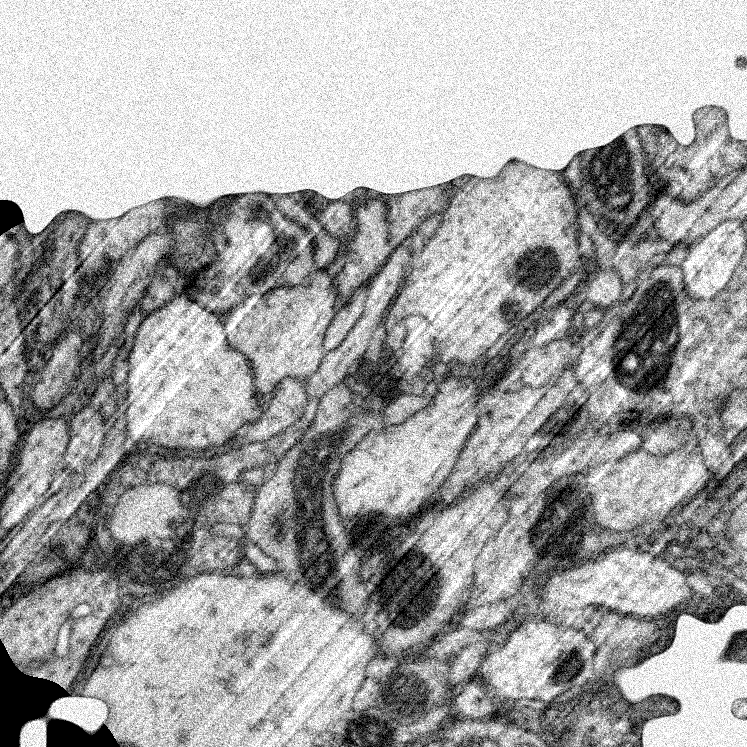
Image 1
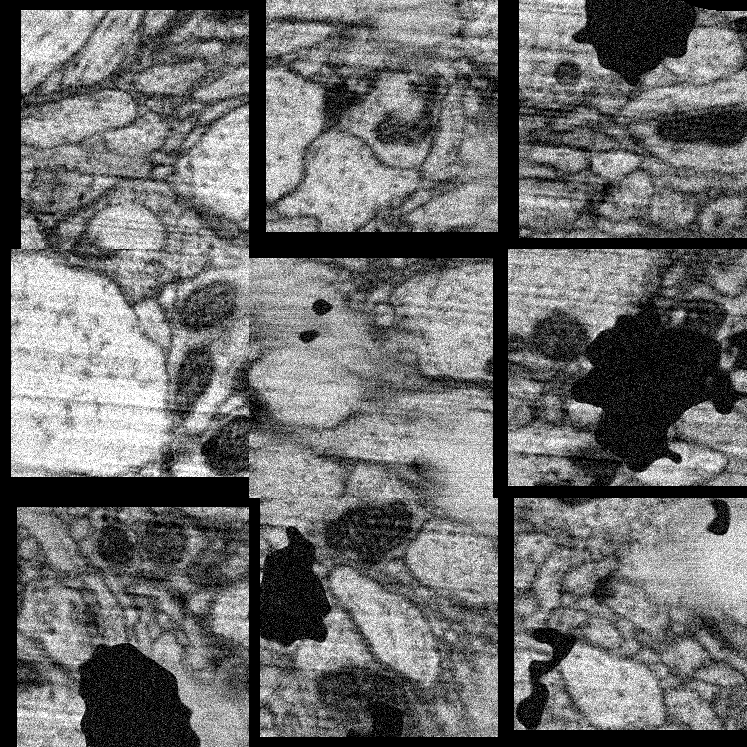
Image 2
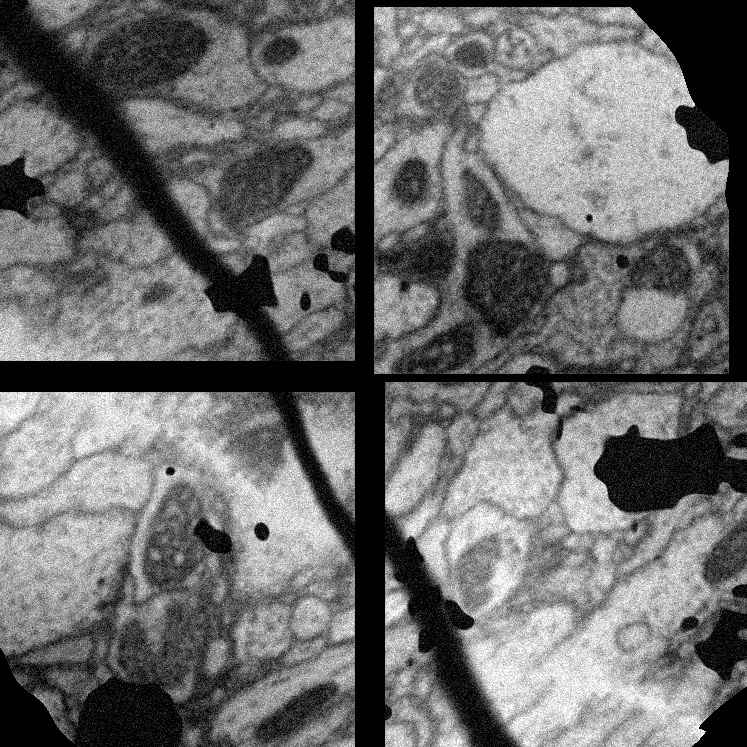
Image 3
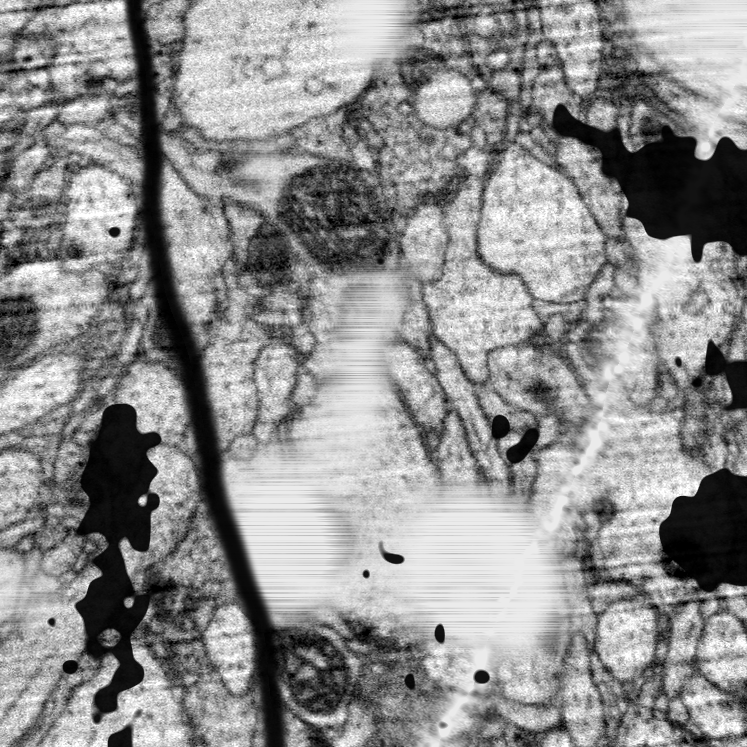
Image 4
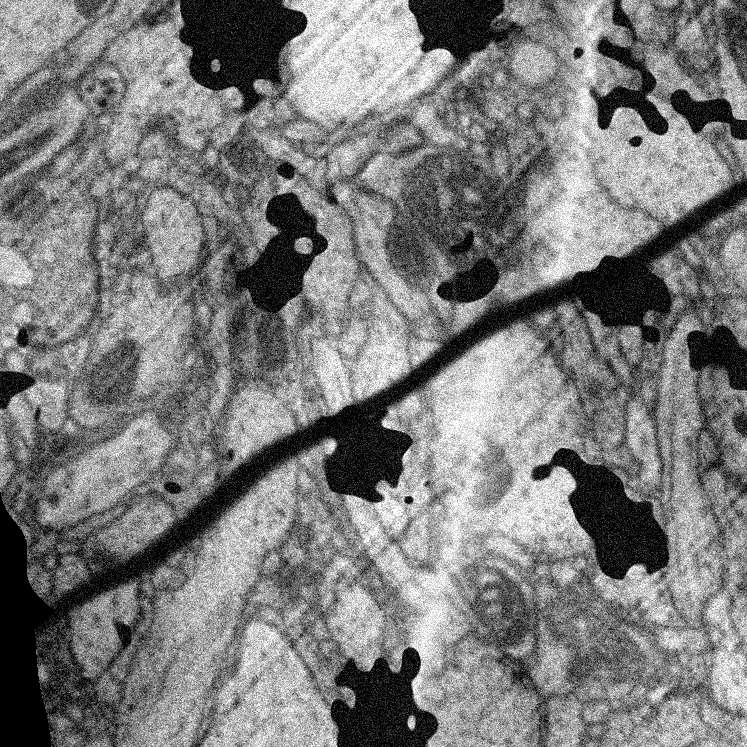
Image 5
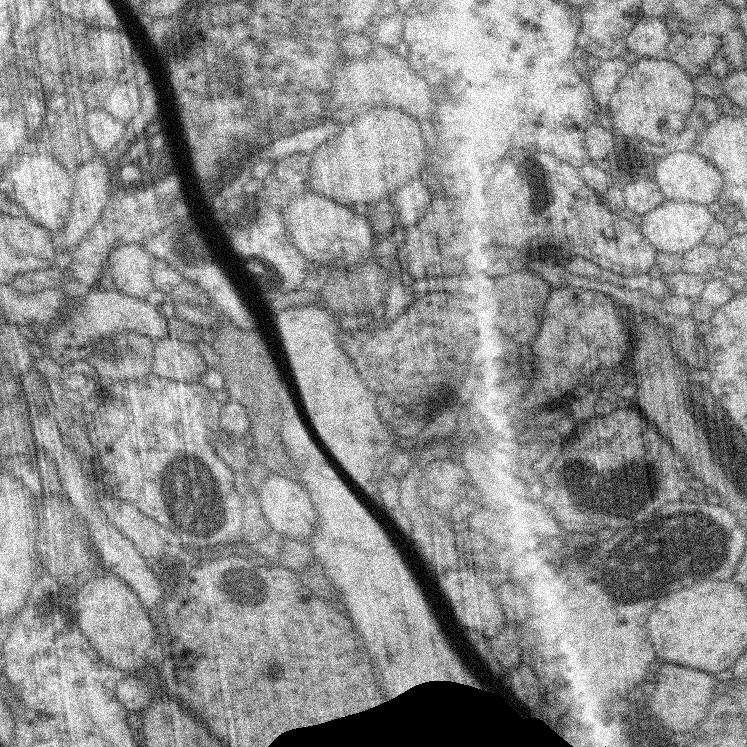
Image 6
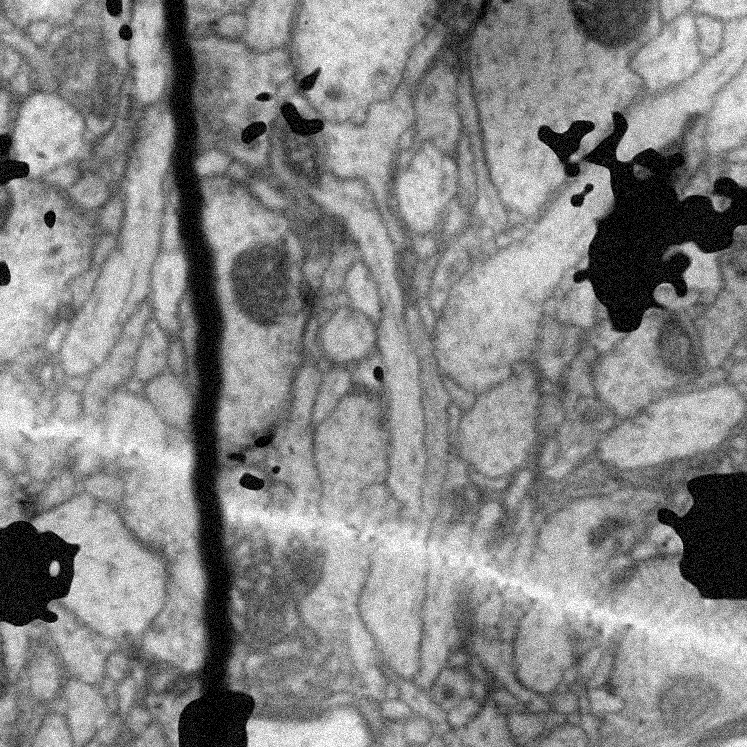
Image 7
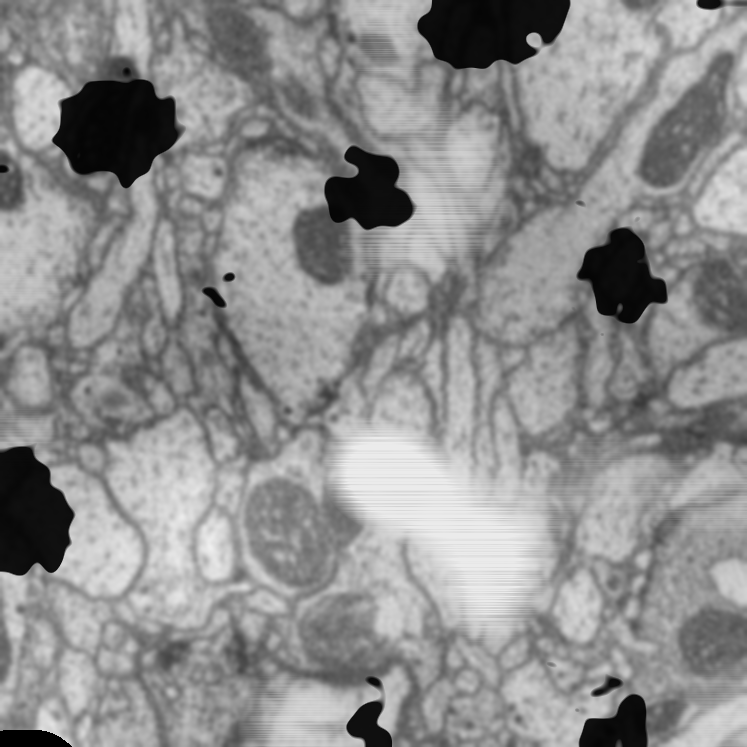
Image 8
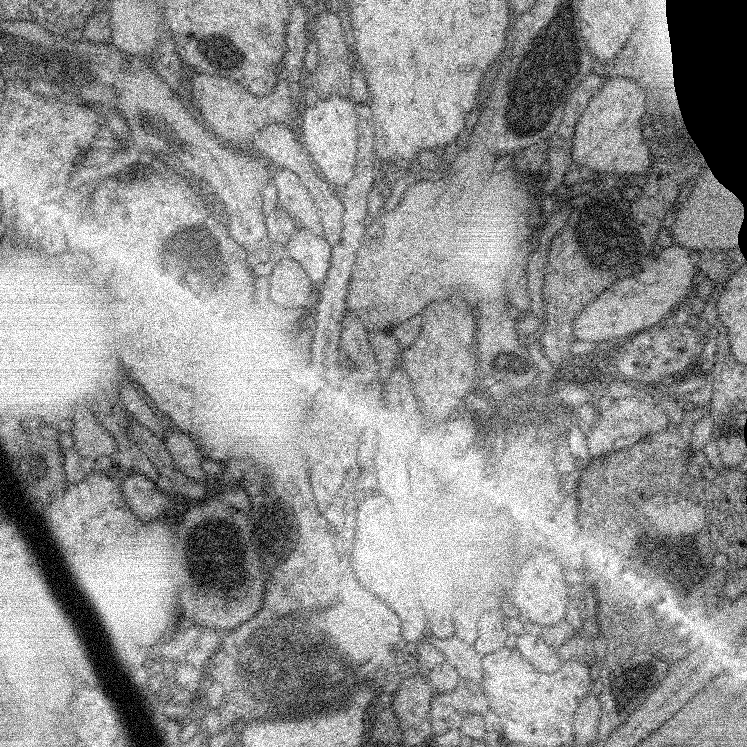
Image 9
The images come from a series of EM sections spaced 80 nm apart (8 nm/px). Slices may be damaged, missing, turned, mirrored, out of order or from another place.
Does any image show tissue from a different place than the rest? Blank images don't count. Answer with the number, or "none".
6

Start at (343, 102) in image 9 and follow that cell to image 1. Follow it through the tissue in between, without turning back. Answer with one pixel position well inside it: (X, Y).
(708, 267)

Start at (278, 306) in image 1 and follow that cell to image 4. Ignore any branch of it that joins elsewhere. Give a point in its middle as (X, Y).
(473, 307)

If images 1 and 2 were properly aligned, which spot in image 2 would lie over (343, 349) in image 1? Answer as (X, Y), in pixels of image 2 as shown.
(360, 267)

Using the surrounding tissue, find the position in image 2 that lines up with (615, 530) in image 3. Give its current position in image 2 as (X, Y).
(295, 69)

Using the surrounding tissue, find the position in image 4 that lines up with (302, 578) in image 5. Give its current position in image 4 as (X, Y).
(184, 589)

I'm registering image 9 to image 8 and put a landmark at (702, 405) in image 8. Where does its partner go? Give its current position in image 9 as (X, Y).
(604, 346)

